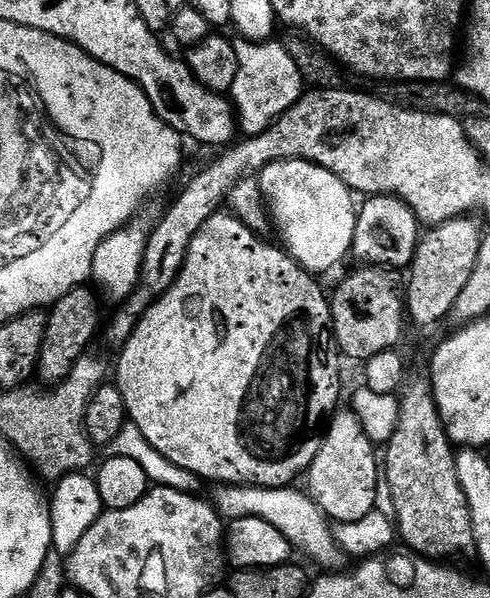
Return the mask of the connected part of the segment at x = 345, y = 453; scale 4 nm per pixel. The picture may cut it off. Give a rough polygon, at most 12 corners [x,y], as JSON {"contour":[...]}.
{"contour":[[350,408],[330,418],[305,474],[340,525],[376,512],[377,445]]}

